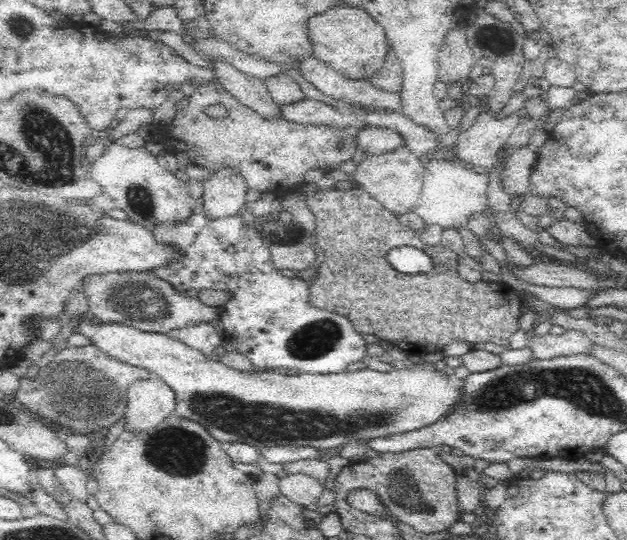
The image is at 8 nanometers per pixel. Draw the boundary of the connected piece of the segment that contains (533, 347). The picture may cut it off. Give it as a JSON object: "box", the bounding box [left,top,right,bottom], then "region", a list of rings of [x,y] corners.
{"box":[527,330,591,360],"region":[[[567,330],[562,335],[547,333],[544,336],[535,335],[527,344],[530,356],[539,360],[548,360],[562,356],[579,355],[587,353],[591,343],[580,331]]]}

